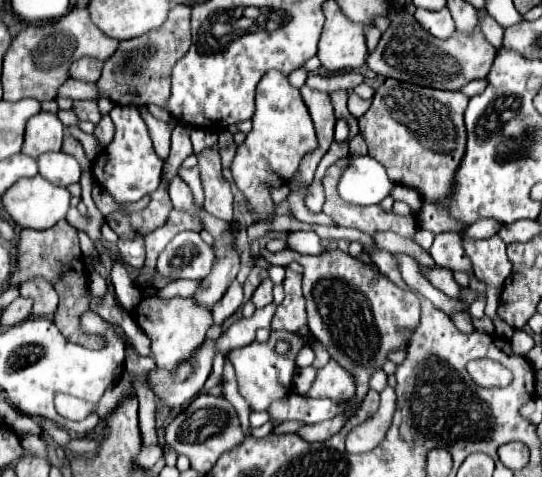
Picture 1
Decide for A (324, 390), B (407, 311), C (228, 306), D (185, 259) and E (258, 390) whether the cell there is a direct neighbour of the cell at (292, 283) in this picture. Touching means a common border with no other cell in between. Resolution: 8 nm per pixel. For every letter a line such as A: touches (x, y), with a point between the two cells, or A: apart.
A: apart
B: touches (304, 300)
C: apart
D: apart
E: touches (284, 330)

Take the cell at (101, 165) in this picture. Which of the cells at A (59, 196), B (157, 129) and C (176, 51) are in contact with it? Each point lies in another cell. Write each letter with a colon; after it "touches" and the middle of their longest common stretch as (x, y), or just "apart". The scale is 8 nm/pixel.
A: apart
B: touches (149, 135)
C: touches (127, 105)

